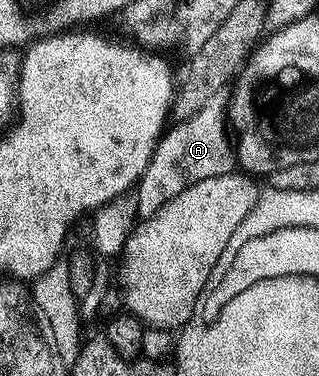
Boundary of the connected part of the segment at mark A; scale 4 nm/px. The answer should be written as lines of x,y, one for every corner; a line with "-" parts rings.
216,96
205,100
193,116
176,121
176,126
172,125
159,139
159,145
155,147
155,155
151,157
151,163
147,165
147,171
137,183
139,195
133,199
134,213
140,219
146,220
161,212
167,204
173,201
178,194
185,192
190,186
197,185
201,181
207,181
213,176
230,174
236,169
235,152
232,141
229,139
227,122
227,98

